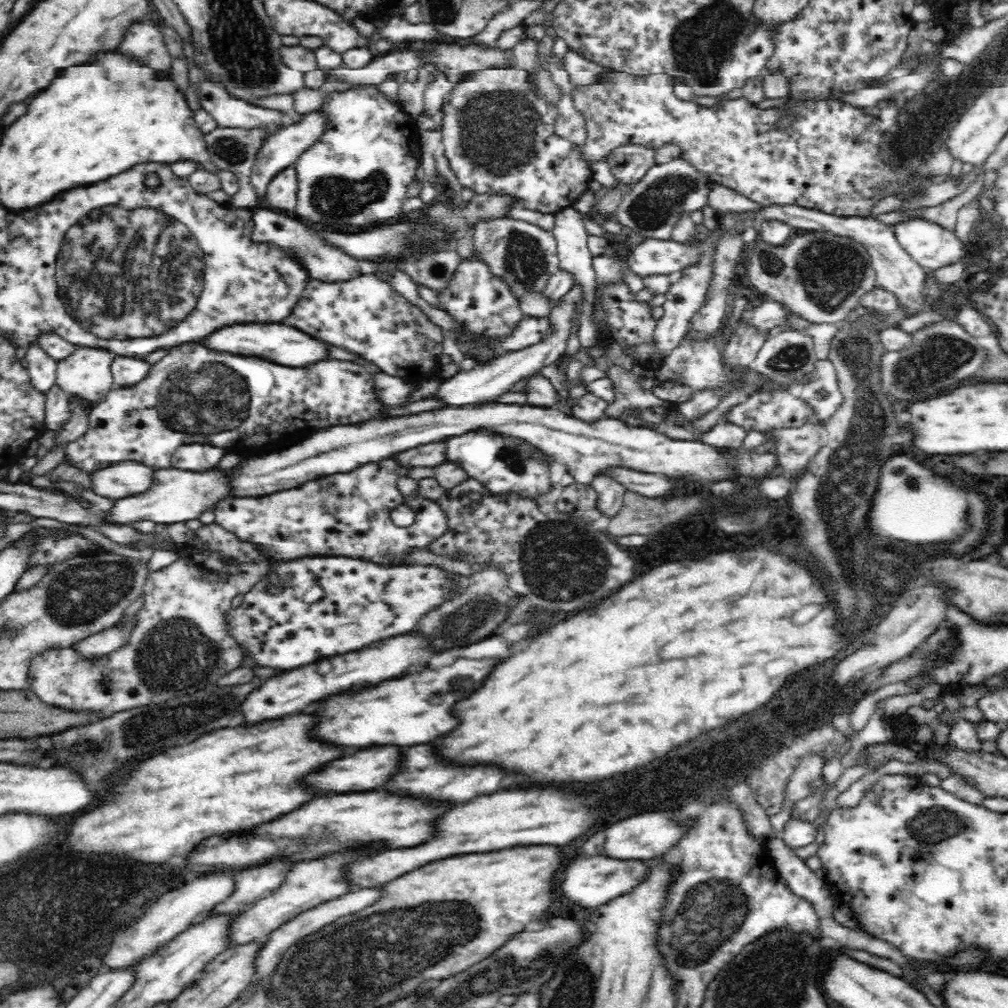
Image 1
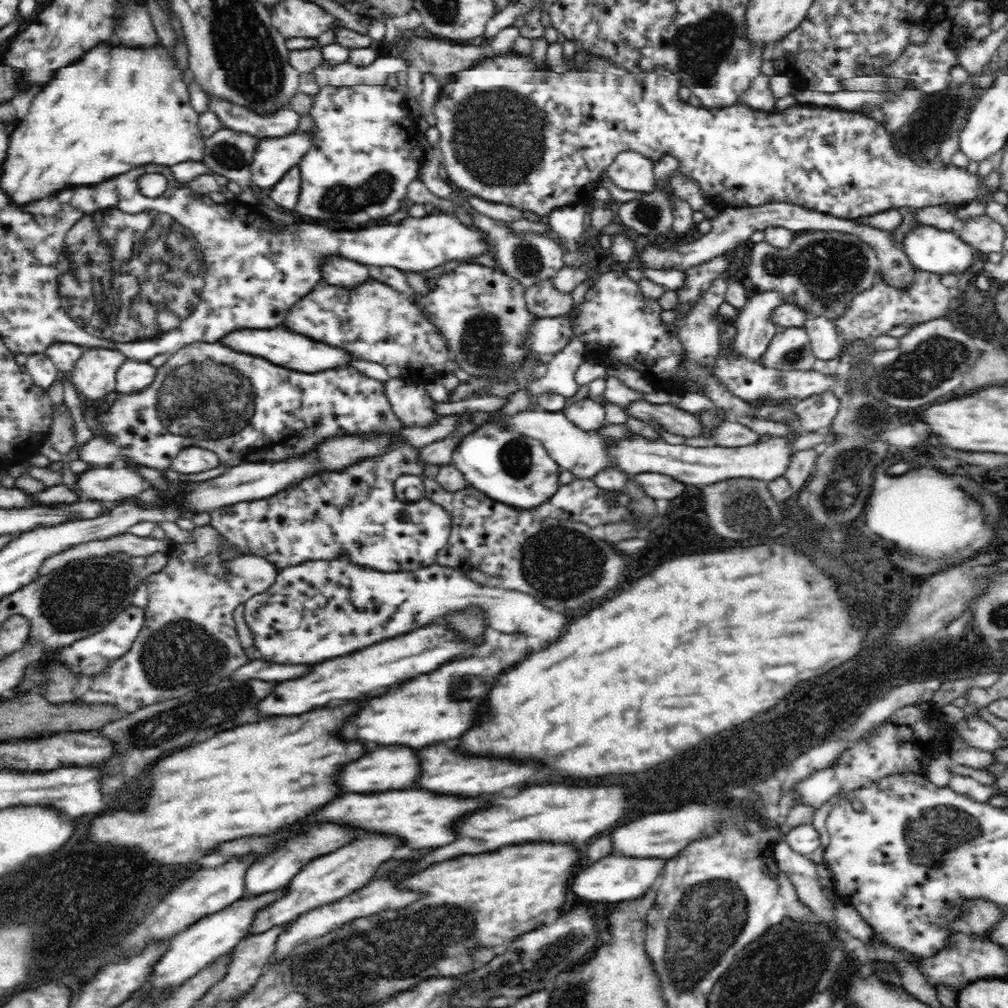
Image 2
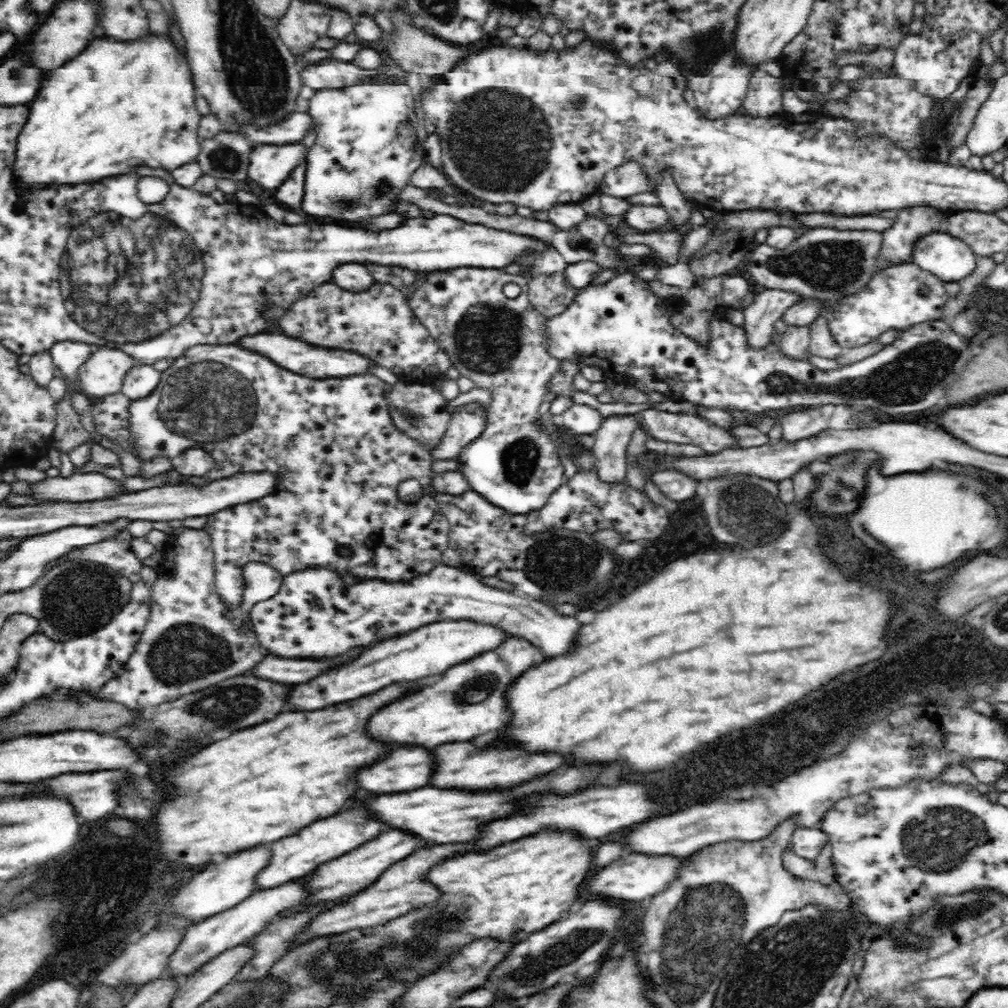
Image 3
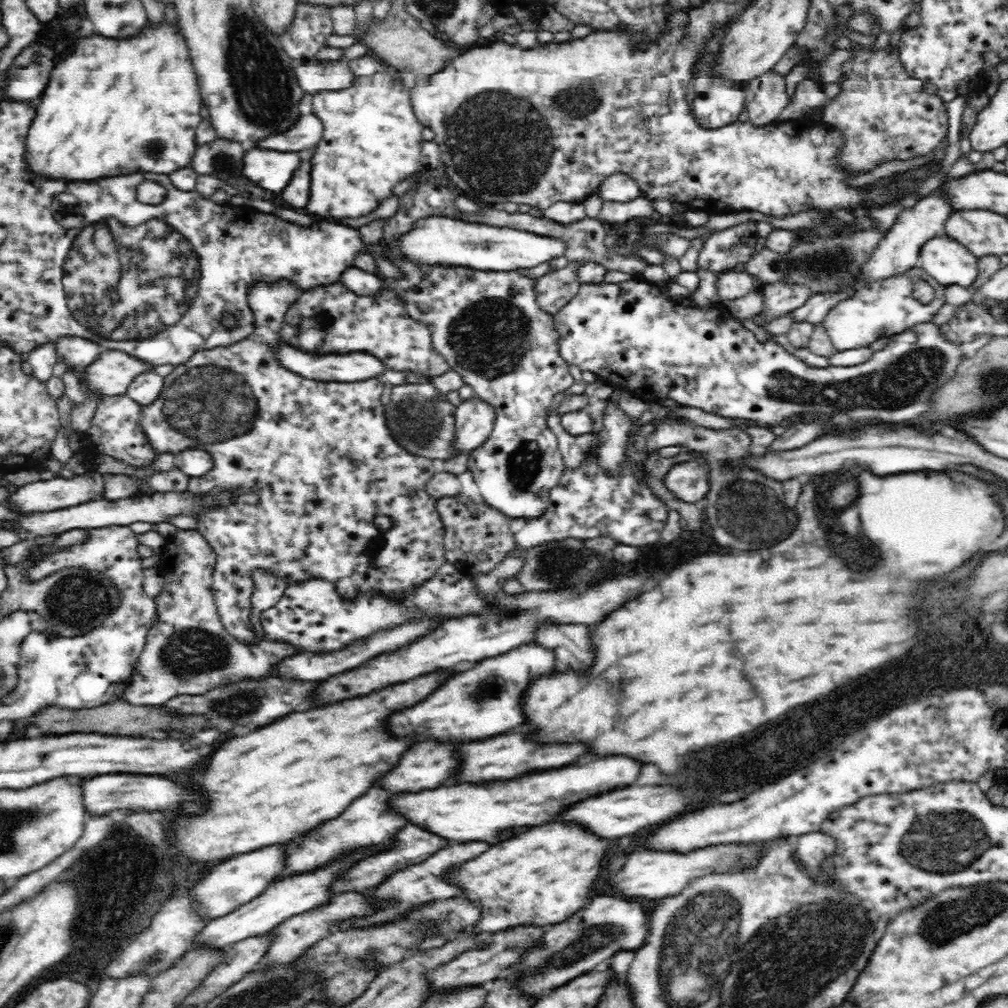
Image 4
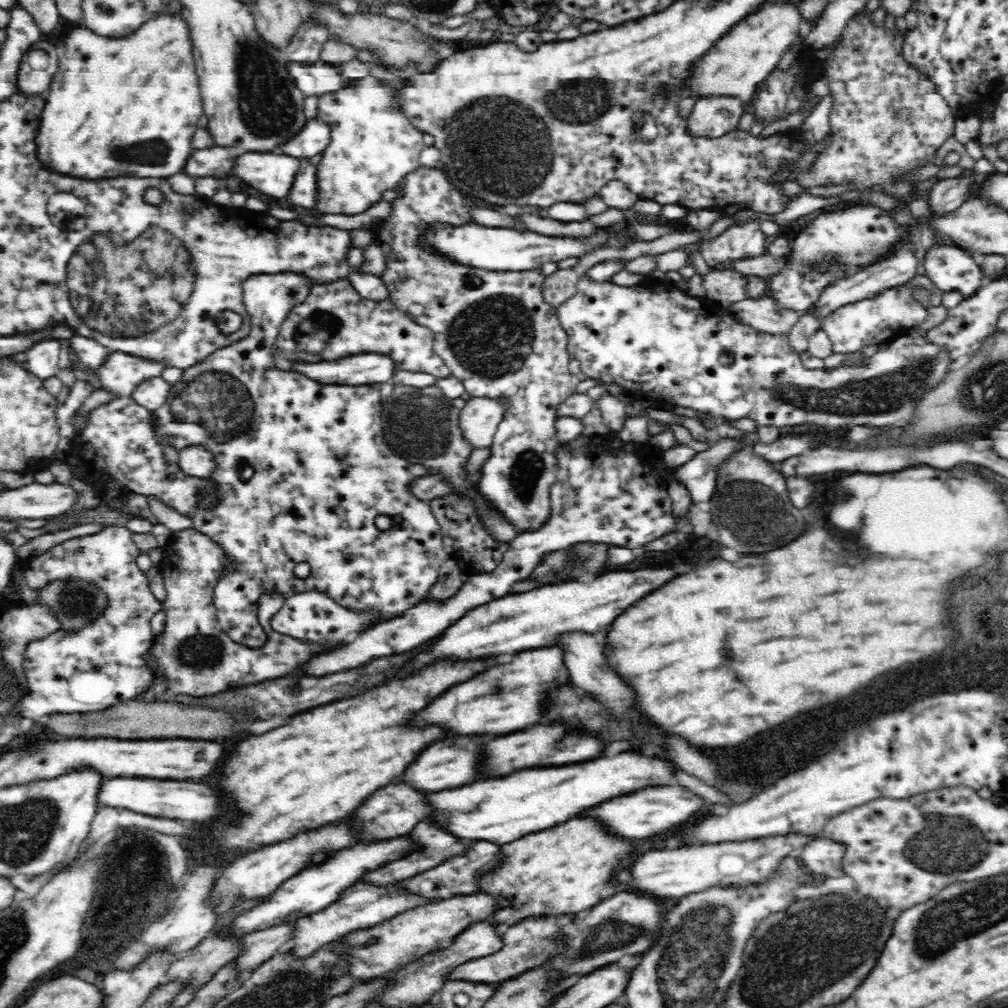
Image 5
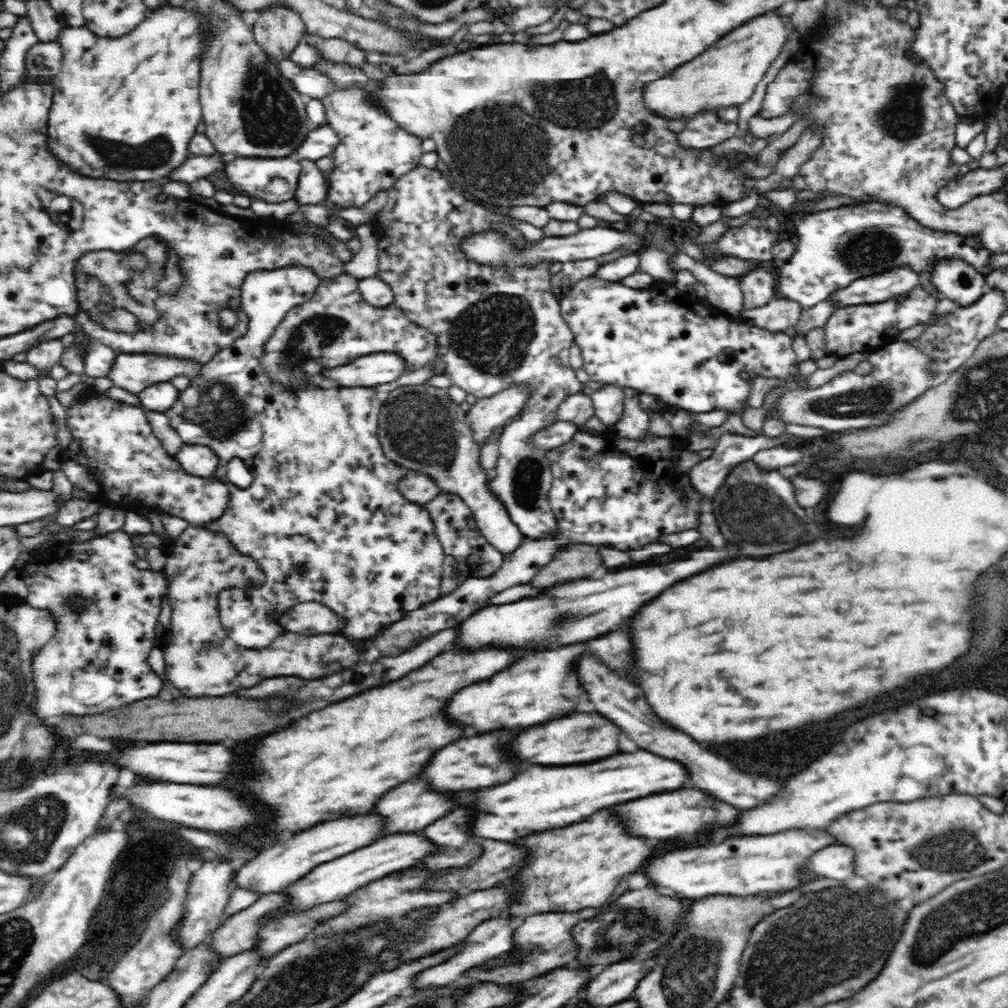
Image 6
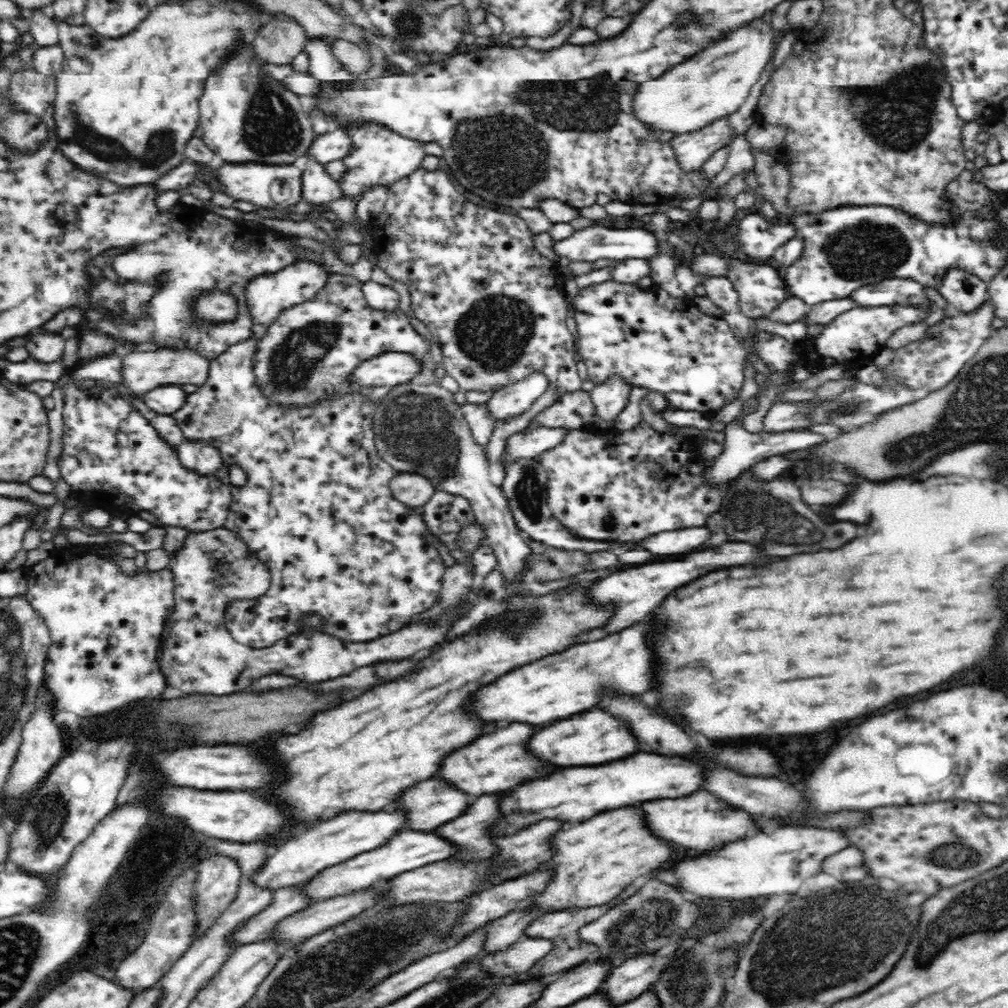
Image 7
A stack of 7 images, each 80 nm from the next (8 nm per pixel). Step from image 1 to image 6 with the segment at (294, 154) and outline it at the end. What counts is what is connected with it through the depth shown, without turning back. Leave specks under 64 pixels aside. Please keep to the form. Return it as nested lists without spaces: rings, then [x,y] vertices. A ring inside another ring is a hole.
[[[236,157],[224,168],[224,174],[228,178],[226,187],[235,188],[252,200],[269,204],[280,204],[295,199],[300,171],[301,164],[292,160],[291,157],[258,158],[258,160],[254,157]]]

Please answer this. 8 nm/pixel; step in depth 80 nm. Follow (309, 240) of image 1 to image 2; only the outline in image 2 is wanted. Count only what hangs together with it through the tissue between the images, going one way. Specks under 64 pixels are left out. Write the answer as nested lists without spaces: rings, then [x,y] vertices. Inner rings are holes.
[[[342,257],[328,259],[321,269],[324,281],[346,288],[362,284],[371,277],[367,265]]]

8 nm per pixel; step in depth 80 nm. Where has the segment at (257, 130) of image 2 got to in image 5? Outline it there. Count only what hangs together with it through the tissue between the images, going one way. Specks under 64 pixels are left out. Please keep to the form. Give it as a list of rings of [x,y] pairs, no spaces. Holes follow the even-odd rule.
[[[320,118],[312,119],[289,143],[279,146],[284,154],[301,159],[323,152],[331,140],[331,128]]]

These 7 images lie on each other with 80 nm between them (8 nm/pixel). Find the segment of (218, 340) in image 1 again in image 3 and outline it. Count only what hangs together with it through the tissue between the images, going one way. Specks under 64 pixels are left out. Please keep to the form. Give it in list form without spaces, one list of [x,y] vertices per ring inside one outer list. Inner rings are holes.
[[[262,332],[246,335],[239,344],[246,346],[249,350],[259,352],[269,358],[272,362],[282,366],[290,372],[304,374],[314,379],[326,379],[327,377],[349,377],[350,375],[365,375],[376,366],[373,360],[352,351],[338,349],[327,349],[316,347],[306,343],[302,339],[288,338],[288,335],[278,334],[278,332]]]

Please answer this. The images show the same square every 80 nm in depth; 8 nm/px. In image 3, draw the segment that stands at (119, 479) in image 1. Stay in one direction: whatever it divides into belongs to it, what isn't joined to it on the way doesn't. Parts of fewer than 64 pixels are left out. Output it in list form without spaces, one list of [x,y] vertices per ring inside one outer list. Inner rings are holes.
[[[74,472],[68,478],[59,475],[29,484],[29,492],[22,495],[33,499],[35,505],[47,505],[104,500],[122,494],[120,485],[100,472]]]

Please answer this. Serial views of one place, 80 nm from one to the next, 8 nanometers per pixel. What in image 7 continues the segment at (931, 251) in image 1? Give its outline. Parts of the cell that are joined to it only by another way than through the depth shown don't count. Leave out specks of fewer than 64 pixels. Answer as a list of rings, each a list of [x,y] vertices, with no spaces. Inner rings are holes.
[[[948,269],[938,293],[955,312],[973,313],[989,300],[989,285],[960,269]]]

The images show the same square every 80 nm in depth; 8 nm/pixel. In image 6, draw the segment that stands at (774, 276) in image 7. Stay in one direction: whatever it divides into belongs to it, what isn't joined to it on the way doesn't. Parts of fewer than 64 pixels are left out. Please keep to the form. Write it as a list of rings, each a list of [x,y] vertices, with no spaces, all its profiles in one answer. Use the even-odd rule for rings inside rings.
[[[767,265],[753,267],[746,274],[734,276],[734,279],[740,283],[746,311],[765,307],[771,300],[780,298],[776,293],[777,279]]]

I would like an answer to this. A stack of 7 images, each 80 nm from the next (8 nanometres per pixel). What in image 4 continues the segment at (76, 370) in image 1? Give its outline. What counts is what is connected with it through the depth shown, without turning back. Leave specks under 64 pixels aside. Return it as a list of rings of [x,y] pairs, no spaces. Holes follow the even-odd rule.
[[[105,349],[98,360],[88,365],[86,384],[93,392],[106,394],[106,397],[126,394],[131,381],[154,365],[148,364],[122,351]]]

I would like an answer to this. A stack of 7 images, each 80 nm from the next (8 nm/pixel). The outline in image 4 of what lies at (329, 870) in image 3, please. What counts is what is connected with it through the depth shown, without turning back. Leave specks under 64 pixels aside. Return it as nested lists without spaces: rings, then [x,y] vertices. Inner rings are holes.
[[[410,822],[400,832],[397,832],[397,835],[388,843],[391,844],[389,849],[378,851],[371,857],[366,857],[363,861],[350,867],[342,877],[342,880],[338,880],[332,886],[332,893],[336,894],[347,891],[362,893],[364,890],[373,890],[382,885],[382,882],[386,882],[388,877],[391,877],[395,872],[419,865],[428,860],[430,854],[434,854],[434,852],[438,852],[438,850],[448,846],[448,840],[438,840],[438,836],[430,836],[430,832],[424,832],[422,828],[416,828]]]

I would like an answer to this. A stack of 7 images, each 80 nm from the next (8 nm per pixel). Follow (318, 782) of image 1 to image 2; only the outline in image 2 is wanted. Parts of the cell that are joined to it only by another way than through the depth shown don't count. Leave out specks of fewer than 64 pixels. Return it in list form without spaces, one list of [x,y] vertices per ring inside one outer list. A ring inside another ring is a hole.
[[[382,746],[350,762],[340,772],[340,784],[346,792],[386,792],[386,790],[406,790],[418,780],[418,760],[414,760],[414,750],[406,746]]]

